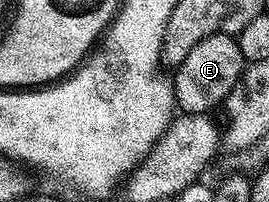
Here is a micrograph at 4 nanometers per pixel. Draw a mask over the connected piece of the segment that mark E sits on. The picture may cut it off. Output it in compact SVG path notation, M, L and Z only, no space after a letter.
M218 32L197 42L197 46L193 46L189 54L185 54L185 62L181 62L173 72L178 111L183 114L207 114L212 111L210 108L218 109L233 90L233 86L237 86L237 82L243 76L244 67L241 46L235 36L226 36L224 32Z

